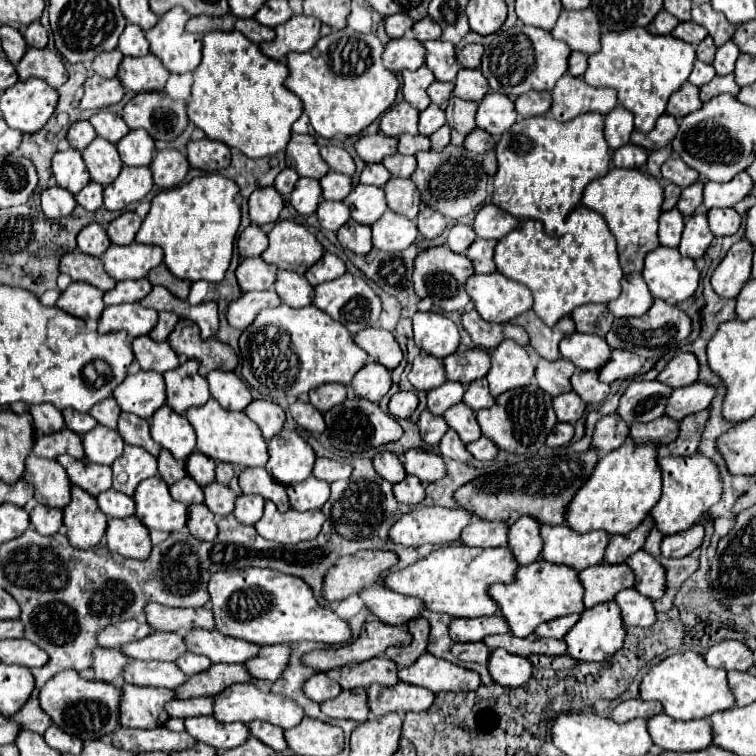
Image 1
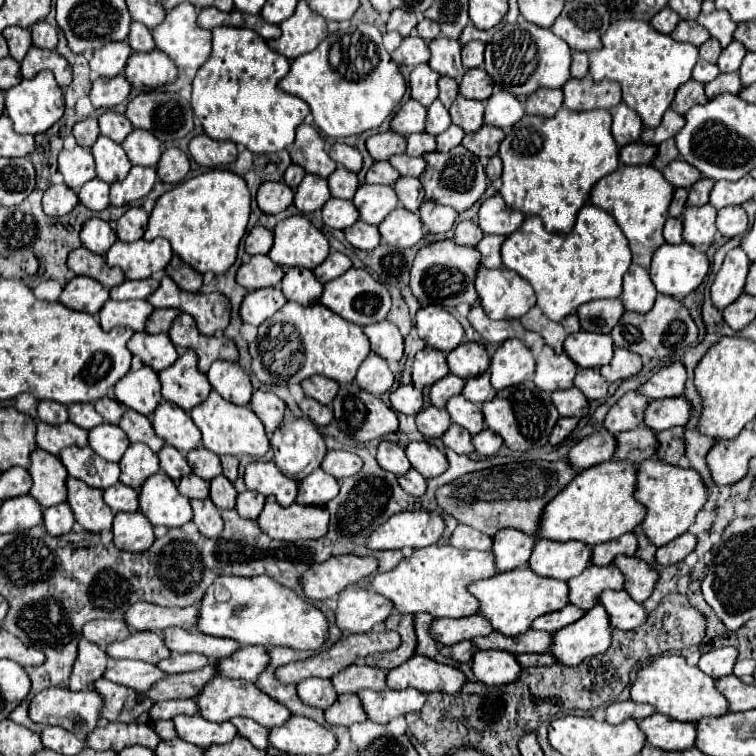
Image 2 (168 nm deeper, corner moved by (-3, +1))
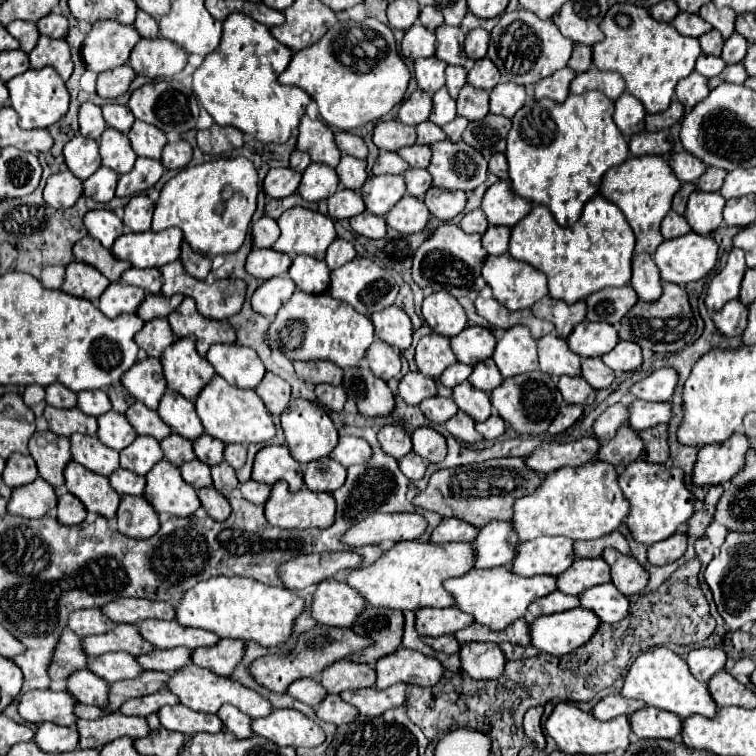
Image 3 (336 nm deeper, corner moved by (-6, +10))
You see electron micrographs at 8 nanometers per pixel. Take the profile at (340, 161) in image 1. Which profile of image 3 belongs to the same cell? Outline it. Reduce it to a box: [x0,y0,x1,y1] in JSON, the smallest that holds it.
[335,131,367,159]

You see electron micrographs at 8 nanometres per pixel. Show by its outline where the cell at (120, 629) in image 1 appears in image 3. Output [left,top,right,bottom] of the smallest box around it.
[67,609,115,637]

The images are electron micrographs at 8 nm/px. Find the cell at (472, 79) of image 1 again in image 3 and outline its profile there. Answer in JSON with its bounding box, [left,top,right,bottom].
[467,57,501,91]

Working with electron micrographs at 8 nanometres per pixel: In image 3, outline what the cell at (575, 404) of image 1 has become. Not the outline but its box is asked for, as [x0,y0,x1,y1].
[559,375,595,405]

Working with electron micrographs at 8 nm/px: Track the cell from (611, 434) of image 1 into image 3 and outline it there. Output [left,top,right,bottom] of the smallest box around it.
[525,437,599,473]

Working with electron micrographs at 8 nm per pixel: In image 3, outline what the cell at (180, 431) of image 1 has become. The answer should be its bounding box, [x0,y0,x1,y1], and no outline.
[157,391,205,441]

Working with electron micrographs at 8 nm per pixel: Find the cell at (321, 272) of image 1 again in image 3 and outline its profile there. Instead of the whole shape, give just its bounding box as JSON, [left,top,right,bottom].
[325,239,355,271]

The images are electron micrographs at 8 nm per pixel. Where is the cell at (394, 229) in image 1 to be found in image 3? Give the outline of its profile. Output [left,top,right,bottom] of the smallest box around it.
[385,195,429,233]

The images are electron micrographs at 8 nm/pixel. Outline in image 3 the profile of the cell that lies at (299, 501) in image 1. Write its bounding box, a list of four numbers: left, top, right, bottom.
[305,457,347,493]

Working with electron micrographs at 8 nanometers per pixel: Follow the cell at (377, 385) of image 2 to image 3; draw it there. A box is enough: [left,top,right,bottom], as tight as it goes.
[365,339,401,381]

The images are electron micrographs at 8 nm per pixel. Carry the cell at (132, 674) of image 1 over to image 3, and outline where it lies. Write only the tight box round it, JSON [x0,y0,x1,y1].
[87,653,143,681]

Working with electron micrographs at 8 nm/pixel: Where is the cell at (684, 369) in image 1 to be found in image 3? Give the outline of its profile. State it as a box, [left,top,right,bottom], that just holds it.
[629,367,677,403]

